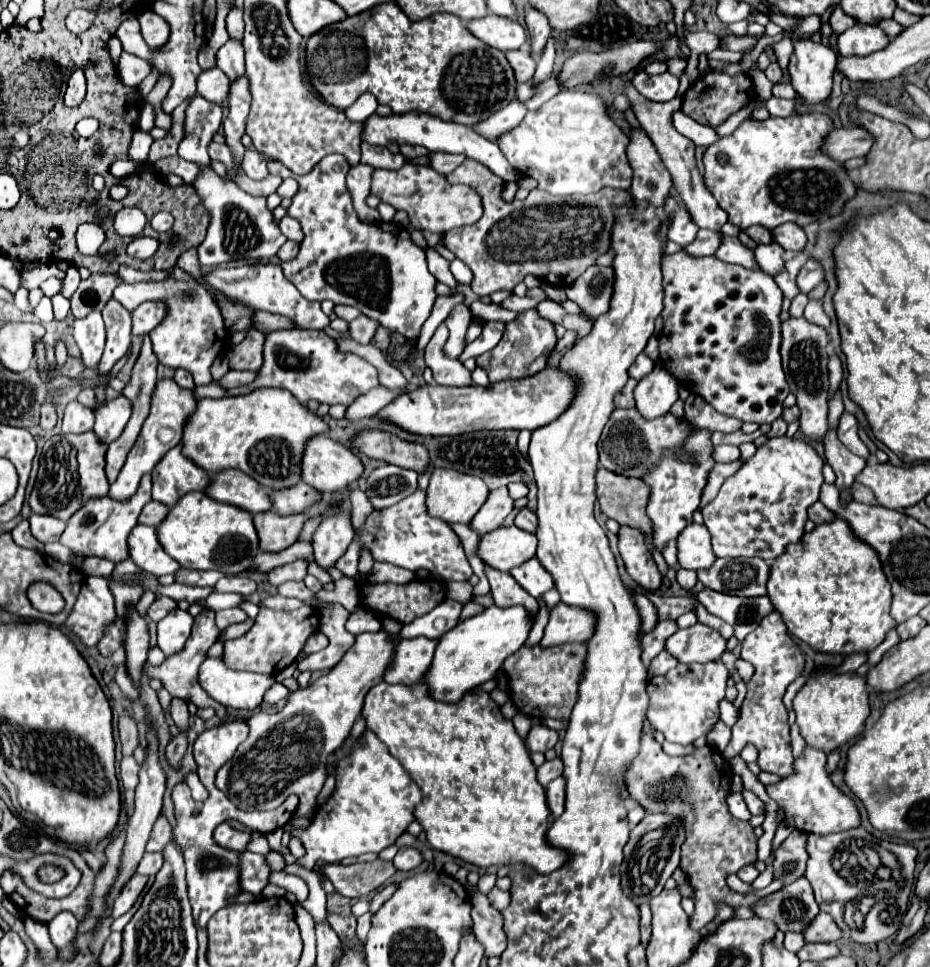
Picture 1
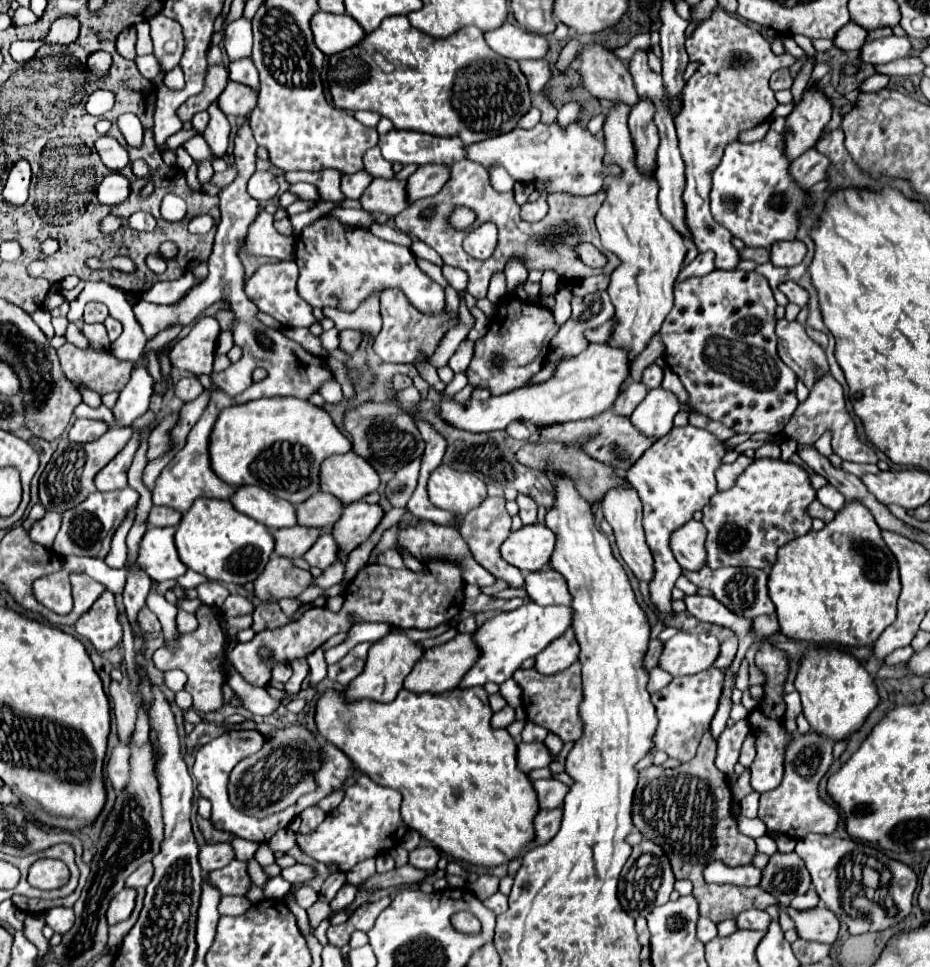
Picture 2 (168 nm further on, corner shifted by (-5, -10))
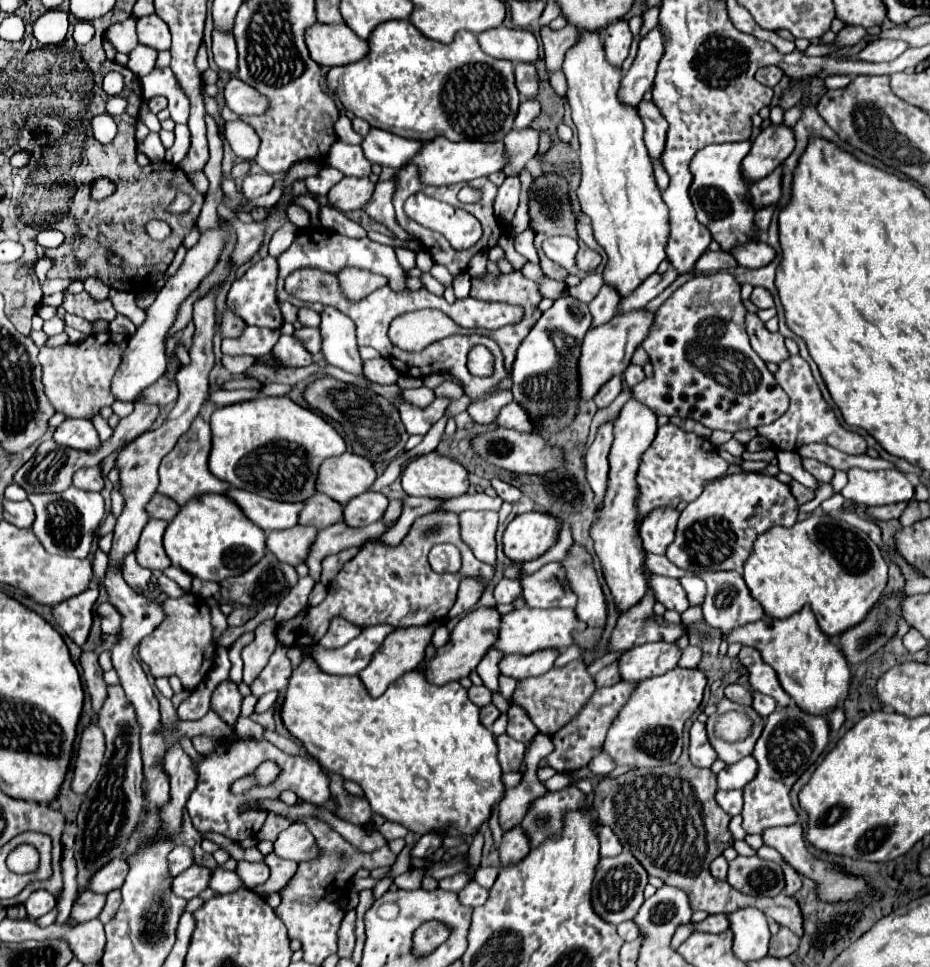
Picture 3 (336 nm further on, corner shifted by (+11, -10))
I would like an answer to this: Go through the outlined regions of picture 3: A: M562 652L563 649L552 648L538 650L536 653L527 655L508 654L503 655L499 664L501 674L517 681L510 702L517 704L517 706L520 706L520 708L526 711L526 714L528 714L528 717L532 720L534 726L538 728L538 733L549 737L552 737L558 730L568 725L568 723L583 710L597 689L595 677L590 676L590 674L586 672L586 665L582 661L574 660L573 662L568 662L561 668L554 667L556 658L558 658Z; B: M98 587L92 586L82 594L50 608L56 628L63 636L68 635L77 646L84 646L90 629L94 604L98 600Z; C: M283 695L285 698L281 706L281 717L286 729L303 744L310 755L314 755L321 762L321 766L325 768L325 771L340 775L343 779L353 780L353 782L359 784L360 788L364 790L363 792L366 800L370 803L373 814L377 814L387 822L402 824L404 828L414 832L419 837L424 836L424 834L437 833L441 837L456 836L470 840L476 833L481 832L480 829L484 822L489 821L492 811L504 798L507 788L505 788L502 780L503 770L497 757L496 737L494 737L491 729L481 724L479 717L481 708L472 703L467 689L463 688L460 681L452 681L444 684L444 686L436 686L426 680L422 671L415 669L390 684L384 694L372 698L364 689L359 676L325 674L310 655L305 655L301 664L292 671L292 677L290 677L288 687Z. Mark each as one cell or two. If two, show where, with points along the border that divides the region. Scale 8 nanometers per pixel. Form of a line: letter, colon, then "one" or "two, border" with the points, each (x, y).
A: two, border (553, 667), (540, 675), (526, 677), (517, 681)
B: one
C: one

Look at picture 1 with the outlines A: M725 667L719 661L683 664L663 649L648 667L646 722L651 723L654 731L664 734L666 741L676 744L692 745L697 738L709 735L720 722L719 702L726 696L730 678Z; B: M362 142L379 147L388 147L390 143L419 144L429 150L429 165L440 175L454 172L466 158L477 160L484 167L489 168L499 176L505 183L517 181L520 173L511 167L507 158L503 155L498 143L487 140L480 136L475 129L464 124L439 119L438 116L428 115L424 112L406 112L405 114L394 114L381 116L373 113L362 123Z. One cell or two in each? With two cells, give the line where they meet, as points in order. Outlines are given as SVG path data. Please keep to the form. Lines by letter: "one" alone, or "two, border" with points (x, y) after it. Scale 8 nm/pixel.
A: two, border (680, 663), (677, 663), (669, 671), (652, 675), (649, 678)
B: two, border (430, 153), (443, 151), (463, 154), (466, 157)

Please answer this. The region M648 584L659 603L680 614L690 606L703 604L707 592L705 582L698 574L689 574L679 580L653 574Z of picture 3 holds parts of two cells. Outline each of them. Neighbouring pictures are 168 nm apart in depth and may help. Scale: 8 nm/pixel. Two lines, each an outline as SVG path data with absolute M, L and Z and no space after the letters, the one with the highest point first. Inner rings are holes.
M653 574L649 580L650 588L655 594L656 600L668 610L675 610L682 614L690 608L687 594L677 579Z
M689 574L680 578L678 581L687 594L691 606L703 604L707 586L705 585L705 582L700 579L698 574Z

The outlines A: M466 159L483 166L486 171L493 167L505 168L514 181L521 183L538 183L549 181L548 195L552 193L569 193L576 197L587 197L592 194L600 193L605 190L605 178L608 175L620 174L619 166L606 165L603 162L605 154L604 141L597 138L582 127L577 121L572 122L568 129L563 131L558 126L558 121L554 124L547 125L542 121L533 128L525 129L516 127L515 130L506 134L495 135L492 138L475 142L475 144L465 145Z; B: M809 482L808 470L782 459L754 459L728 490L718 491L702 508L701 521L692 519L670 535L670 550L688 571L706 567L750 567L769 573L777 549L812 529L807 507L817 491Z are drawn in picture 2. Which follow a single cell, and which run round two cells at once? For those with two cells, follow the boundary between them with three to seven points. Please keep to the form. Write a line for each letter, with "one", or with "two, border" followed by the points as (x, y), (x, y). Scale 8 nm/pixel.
A: one
B: two, border (701, 520), (706, 530), (704, 542), (705, 564)

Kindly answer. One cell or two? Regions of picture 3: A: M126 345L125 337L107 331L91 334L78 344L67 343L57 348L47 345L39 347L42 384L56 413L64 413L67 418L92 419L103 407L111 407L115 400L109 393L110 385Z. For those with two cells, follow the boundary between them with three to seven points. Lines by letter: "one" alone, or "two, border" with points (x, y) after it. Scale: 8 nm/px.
A: one

